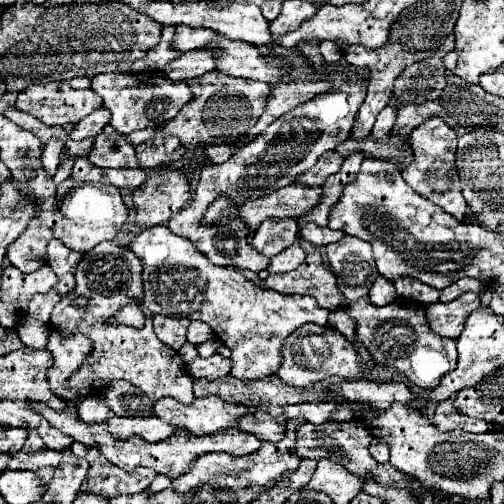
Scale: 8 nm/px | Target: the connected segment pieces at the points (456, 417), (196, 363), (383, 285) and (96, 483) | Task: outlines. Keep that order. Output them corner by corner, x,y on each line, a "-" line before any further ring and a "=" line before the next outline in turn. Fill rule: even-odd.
452,399
450,401
442,401
442,405
436,407
432,423
440,431
454,431
454,429
462,429
462,431
470,431
470,433
486,433
488,431
486,421
470,419
466,415
456,413
454,405
452,405
=
212,355
208,359
194,359
188,363
188,373
194,377
194,379
200,379
200,377
206,377
208,381
214,381
214,379
220,379
220,377
226,377
230,375
230,361
222,355
=
378,277
378,279
374,281
368,297
370,297
370,301
372,301
376,307
382,307
382,305
392,305
398,295
396,295
394,285
392,285
388,279
=
90,449
86,459
90,461
90,471
88,471
88,481
86,481
88,493
102,495
108,501
122,493
140,493
148,489
148,485
156,477
154,469
146,469
146,467
138,467
128,473
112,465
110,461
106,461
106,457
102,457
94,449

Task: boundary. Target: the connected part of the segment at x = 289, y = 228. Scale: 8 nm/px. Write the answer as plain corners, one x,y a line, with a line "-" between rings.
270,219
270,221
264,221
260,229
254,233
252,245
258,253
266,257
274,257
282,249
292,245
294,237
296,237
296,221

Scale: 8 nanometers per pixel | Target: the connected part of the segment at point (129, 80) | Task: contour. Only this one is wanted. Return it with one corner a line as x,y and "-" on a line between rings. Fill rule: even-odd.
100,73
92,79
90,89
104,99
104,107
112,113
114,131
128,135
138,129
150,129
174,119
192,99
192,91
184,81
170,81
160,73

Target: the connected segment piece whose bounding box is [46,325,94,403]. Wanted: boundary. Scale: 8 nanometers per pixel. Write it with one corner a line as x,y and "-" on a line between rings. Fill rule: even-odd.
50,325
50,335
48,335
48,345
46,345
54,357
54,365
48,371
48,383
50,391
64,399
64,401
74,401
80,403
82,395
78,389
70,387
66,381
74,371
80,369
80,365
90,357
94,345
90,339
84,335
74,335
74,337
64,337
56,331
56,327

